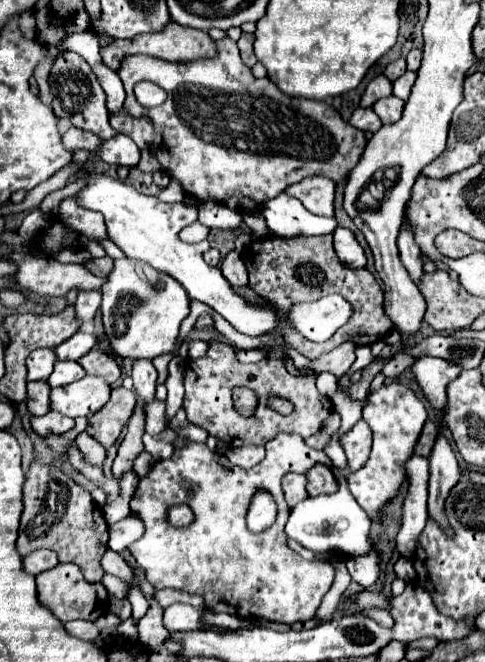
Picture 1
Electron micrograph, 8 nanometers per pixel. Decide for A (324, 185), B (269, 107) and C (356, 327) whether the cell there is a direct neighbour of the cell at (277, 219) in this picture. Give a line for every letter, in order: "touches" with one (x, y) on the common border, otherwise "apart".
A: touches (305, 207)
B: touches (270, 200)
C: touches (303, 236)

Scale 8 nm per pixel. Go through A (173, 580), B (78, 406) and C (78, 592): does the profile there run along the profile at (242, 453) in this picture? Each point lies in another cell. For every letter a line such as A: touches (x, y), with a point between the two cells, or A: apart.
A: touches (242, 466)
B: apart
C: apart

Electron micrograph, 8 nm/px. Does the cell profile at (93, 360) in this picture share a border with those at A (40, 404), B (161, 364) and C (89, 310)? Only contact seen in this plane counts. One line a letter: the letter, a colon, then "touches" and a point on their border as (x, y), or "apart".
A: apart
B: apart
C: apart

